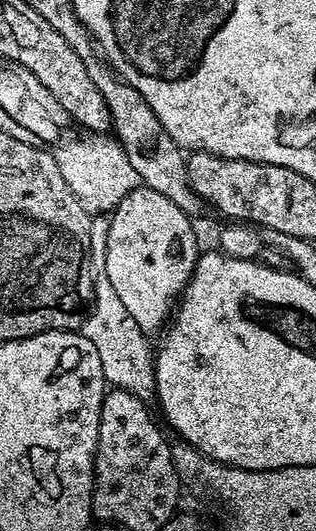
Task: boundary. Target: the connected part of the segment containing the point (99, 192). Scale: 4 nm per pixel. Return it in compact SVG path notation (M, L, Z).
M89 133L59 146L56 159L61 177L81 201L82 208L92 217L113 211L131 191L142 186L140 174L130 164L128 155L118 140L101 133Z

